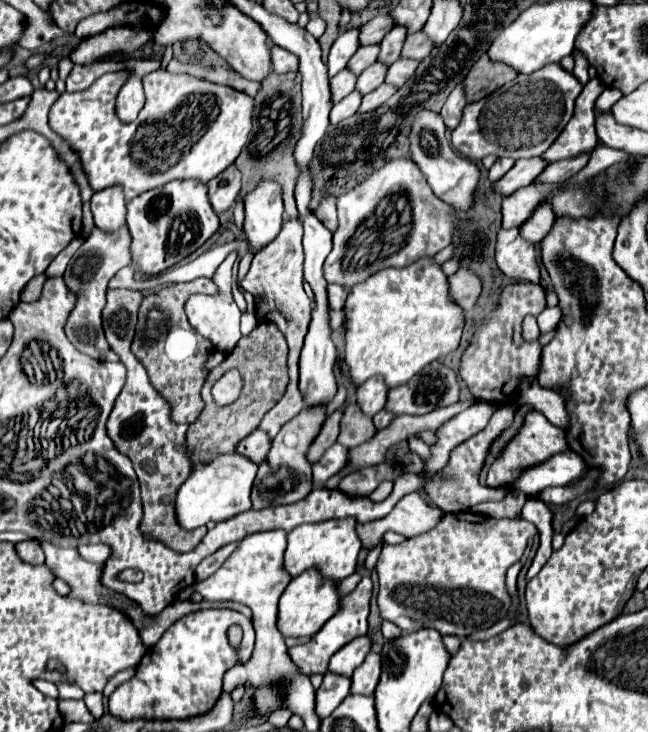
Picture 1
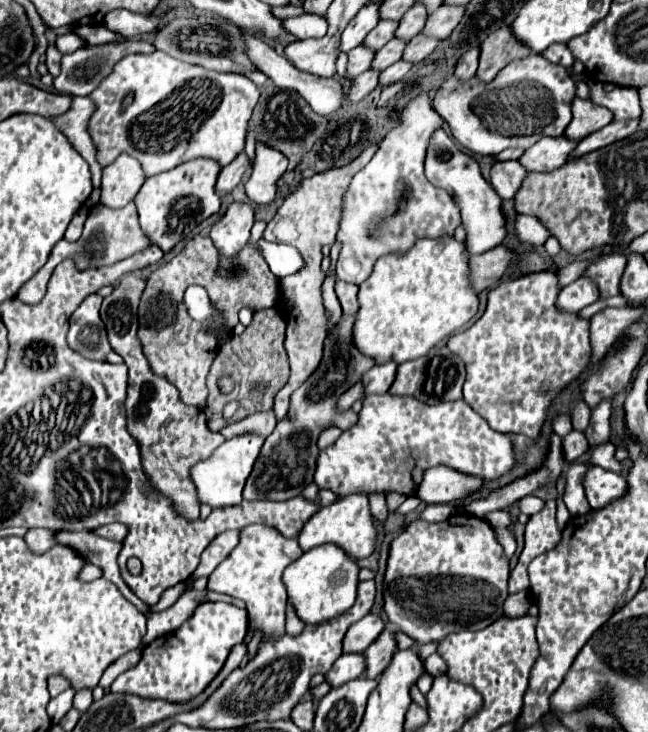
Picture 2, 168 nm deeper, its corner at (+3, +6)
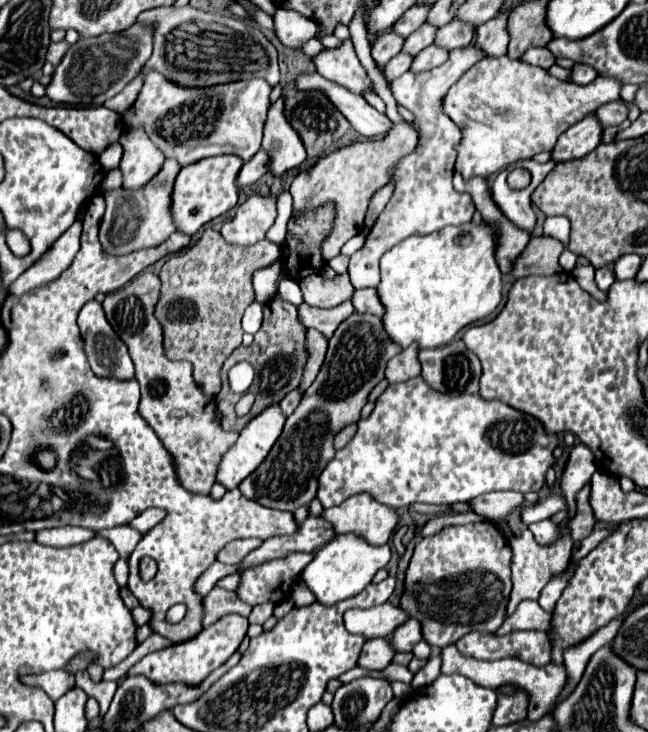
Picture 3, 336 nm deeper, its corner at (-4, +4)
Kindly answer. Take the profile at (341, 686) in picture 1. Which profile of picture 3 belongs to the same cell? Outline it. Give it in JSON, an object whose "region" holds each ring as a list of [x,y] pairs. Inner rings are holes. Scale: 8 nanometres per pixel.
{"region":[[[388,638],[386,640],[366,640],[362,654],[358,658],[358,666],[370,672],[378,672],[390,664],[392,656],[394,652],[392,652],[392,646],[388,644]]]}

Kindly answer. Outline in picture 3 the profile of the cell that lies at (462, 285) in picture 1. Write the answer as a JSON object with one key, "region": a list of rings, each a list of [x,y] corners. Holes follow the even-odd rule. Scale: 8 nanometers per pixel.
{"region":[[[532,236],[524,252],[514,260],[508,276],[512,280],[526,278],[526,276],[554,276],[562,272],[558,264],[558,256],[562,250],[564,246],[554,238],[546,238],[546,236],[534,238]]]}

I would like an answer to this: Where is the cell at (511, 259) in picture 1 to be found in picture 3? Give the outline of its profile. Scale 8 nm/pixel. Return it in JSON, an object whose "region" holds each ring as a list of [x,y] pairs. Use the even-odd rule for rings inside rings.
{"region":[[[552,216],[544,222],[544,236],[552,236],[560,240],[564,246],[570,242],[570,220],[564,216]]]}

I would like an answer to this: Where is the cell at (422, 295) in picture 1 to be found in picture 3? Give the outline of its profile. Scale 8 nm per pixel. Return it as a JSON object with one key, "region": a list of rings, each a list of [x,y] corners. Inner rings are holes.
{"region":[[[448,226],[426,236],[410,236],[380,260],[382,280],[378,298],[384,304],[384,330],[400,348],[418,344],[420,350],[448,344],[464,326],[488,318],[502,300],[502,274],[494,260],[494,230],[490,226]]]}

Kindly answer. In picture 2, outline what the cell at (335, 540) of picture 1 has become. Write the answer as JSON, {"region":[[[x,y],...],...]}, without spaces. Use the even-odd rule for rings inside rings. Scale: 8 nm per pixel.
{"region":[[[361,494],[345,496],[325,508],[317,510],[317,514],[313,514],[309,518],[309,522],[305,524],[305,528],[299,534],[299,546],[307,552],[325,542],[333,542],[333,544],[341,546],[355,560],[361,560],[361,558],[367,558],[373,554],[375,544],[377,544],[377,528],[375,528],[375,518],[369,512],[367,496],[361,496]]]}

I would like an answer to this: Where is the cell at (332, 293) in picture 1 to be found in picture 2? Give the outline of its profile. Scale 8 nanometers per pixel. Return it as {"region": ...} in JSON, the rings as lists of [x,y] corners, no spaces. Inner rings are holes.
{"region":[[[337,280],[335,292],[337,292],[337,298],[339,298],[345,314],[355,314],[357,312],[357,290],[359,290],[359,286]]]}

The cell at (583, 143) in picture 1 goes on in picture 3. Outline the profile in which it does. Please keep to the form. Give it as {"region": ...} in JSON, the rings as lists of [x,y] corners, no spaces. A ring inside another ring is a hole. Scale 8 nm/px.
{"region":[[[616,100],[616,102],[608,102],[608,104],[600,106],[596,110],[596,118],[602,124],[602,128],[620,126],[628,118],[628,110],[626,110],[626,106],[624,106],[622,100]]]}

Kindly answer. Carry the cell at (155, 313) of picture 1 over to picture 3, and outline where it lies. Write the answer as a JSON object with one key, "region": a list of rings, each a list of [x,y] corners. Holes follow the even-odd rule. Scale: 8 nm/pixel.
{"region":[[[206,228],[202,238],[188,248],[184,254],[174,254],[160,270],[162,290],[160,300],[156,304],[154,316],[160,320],[164,330],[164,354],[168,360],[186,360],[194,368],[194,380],[198,388],[206,396],[216,396],[220,392],[220,368],[224,360],[232,354],[234,348],[242,344],[242,326],[240,318],[248,304],[254,302],[254,288],[252,288],[252,274],[264,266],[270,266],[282,258],[282,246],[270,240],[260,240],[254,246],[236,248],[226,244],[220,232]]]}

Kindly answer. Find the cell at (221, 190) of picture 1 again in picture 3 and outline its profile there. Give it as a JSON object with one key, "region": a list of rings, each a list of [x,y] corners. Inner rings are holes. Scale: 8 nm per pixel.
{"region":[[[264,150],[256,152],[256,156],[252,156],[252,160],[244,162],[238,178],[236,178],[236,186],[242,188],[242,186],[250,186],[254,184],[262,174],[268,172],[268,156]]]}

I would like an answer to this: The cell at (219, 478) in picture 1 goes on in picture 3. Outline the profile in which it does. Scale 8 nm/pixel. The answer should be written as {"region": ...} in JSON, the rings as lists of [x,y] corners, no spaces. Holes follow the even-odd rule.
{"region":[[[272,406],[272,408],[266,408],[262,414],[258,414],[256,418],[252,418],[246,428],[240,432],[236,444],[222,456],[220,460],[220,466],[218,466],[218,472],[216,472],[216,482],[222,484],[226,490],[234,490],[240,486],[240,482],[244,478],[248,478],[260,464],[262,460],[268,456],[272,444],[276,442],[276,438],[280,436],[282,432],[282,426],[284,426],[284,414],[280,412],[280,406]]]}

